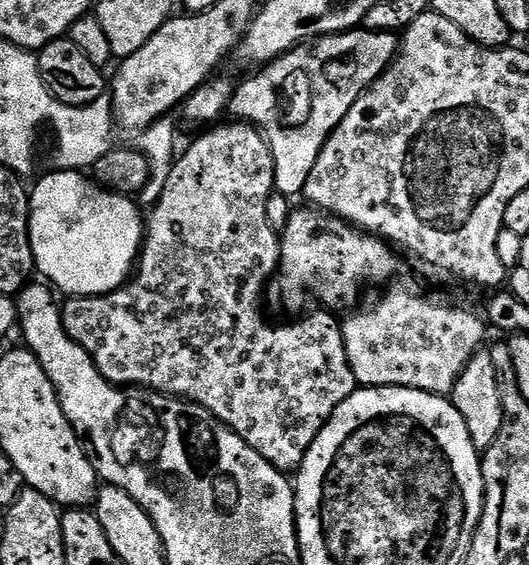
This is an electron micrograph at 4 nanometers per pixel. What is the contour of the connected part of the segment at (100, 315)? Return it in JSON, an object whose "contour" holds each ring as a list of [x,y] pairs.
{"contour":[[[244,121],[222,122],[212,129],[206,130],[185,152],[182,150],[176,156],[171,173],[167,177],[167,185],[163,185],[163,193],[152,204],[147,215],[145,225],[145,241],[141,244],[141,253],[135,264],[131,281],[116,291],[108,291],[106,295],[91,295],[88,297],[73,297],[69,304],[61,307],[61,320],[65,331],[75,342],[93,359],[93,363],[103,373],[108,383],[115,383],[118,387],[140,387],[147,391],[158,391],[160,395],[175,395],[197,403],[207,409],[223,425],[227,425],[255,449],[269,462],[272,467],[282,473],[293,473],[300,468],[305,454],[311,449],[315,437],[327,425],[329,418],[358,390],[355,373],[351,373],[351,365],[347,361],[347,349],[343,345],[341,323],[334,312],[329,309],[316,309],[306,319],[298,323],[281,323],[272,327],[265,320],[261,312],[263,296],[267,291],[267,284],[277,274],[277,265],[281,261],[281,245],[278,232],[274,231],[271,221],[267,221],[267,201],[274,194],[273,186],[273,154],[269,142],[265,140],[258,128]]]}

